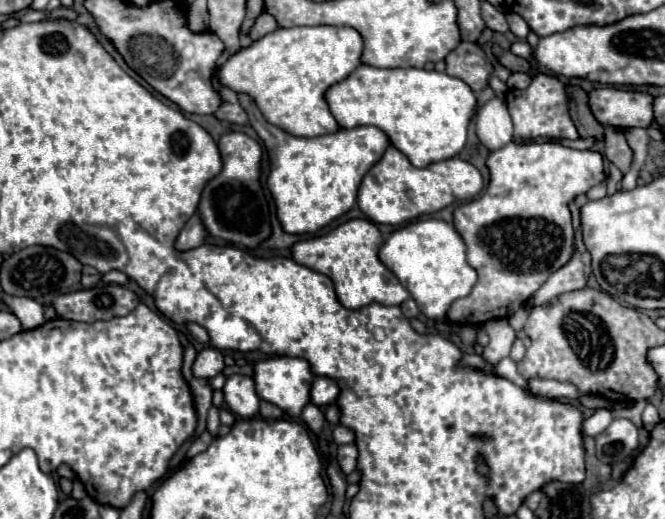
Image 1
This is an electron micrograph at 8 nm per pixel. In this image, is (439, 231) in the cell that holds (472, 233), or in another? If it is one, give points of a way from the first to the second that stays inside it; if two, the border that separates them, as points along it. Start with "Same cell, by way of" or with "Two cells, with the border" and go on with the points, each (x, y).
Two cells, with the border (448, 312), (455, 301), (464, 299), (471, 294), (478, 281), (477, 270), (467, 263), (466, 245), (457, 229), (455, 229), (454, 222)

